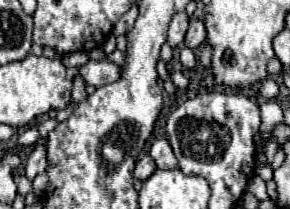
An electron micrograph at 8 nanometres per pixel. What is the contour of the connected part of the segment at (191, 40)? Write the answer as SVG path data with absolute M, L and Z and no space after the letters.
M192 19L192 21L190 21L190 29L188 29L188 33L186 33L186 39L184 39L186 47L196 49L204 39L206 39L204 23L202 23L202 21L198 21L198 19Z

